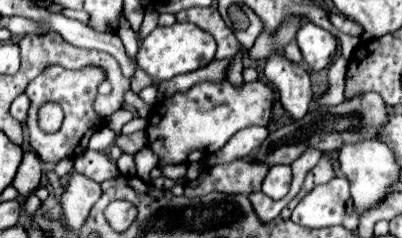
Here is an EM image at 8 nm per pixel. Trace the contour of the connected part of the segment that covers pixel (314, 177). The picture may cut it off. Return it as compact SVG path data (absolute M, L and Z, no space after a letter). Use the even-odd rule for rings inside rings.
M322 158L310 172L308 172L308 176L306 176L306 180L304 180L304 186L302 186L302 190L296 194L296 198L284 208L284 212L280 214L280 218L282 220L288 220L290 218L290 214L292 214L292 210L294 210L294 206L314 188L314 186L318 186L318 184L326 184L326 182L330 182L334 178L334 172L332 172L332 164L330 164L330 160L328 158Z

